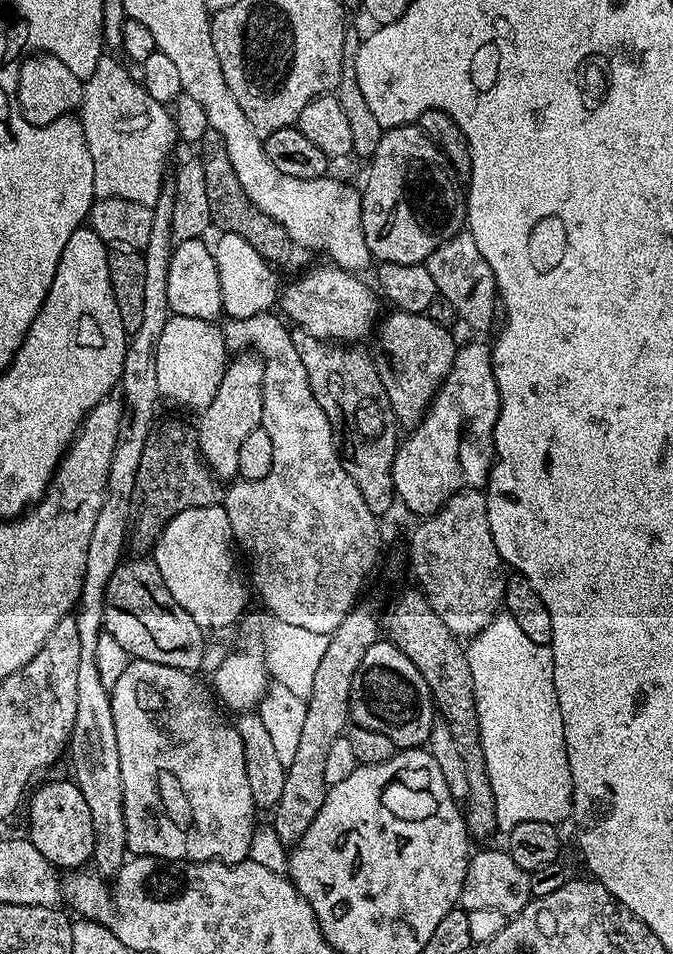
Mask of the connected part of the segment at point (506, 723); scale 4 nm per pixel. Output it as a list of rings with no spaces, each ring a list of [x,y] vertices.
[[[506,610],[497,612],[486,627],[467,641],[466,651],[470,678],[474,682],[474,706],[478,710],[478,730],[482,738],[482,754],[486,762],[486,774],[490,778],[490,790],[494,794],[497,829],[507,830],[522,822],[550,822],[559,825],[572,814],[572,784],[512,784],[520,764],[516,760],[532,760],[528,752],[540,752],[540,744],[548,740],[548,748],[556,754],[564,750],[564,727],[558,710],[558,694],[554,690],[554,658],[547,644],[533,642],[518,627],[518,622]]]

